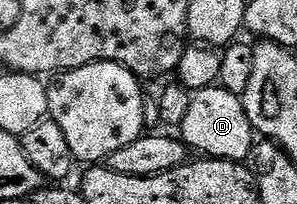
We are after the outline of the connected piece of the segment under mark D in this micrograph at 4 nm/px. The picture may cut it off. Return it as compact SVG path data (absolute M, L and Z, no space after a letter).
M220 86L205 88L190 97L188 114L180 129L181 139L187 149L206 158L244 162L256 143L256 133L242 105L241 96L232 94Z

